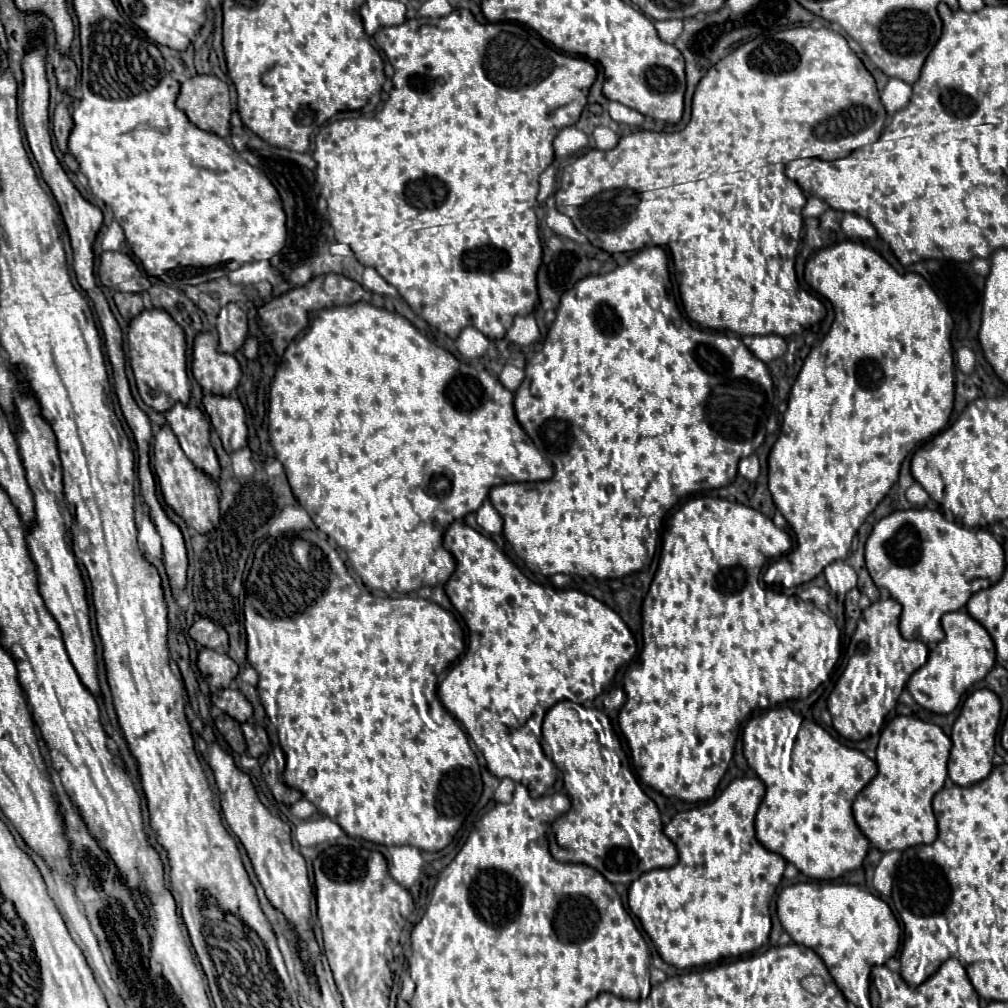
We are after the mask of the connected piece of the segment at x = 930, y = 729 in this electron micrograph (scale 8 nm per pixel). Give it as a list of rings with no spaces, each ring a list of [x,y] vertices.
[[[895,717],[883,728],[875,757],[879,773],[853,801],[855,823],[881,853],[935,841],[937,821],[931,801],[947,779],[949,751],[951,739],[933,723]]]

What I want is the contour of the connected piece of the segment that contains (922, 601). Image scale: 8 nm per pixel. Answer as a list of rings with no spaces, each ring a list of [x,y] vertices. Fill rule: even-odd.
[[[930,509],[894,510],[875,523],[865,543],[865,565],[873,583],[885,587],[891,597],[903,607],[899,631],[905,639],[921,643],[939,643],[943,639],[941,617],[949,611],[959,611],[967,605],[969,597],[999,581],[1005,569],[1003,547],[983,529],[969,529],[955,521],[945,521],[941,513]]]

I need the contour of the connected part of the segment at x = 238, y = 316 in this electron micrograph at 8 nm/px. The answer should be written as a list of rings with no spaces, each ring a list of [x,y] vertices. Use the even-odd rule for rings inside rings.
[[[235,303],[225,305],[217,315],[217,333],[221,353],[239,351],[247,339],[247,313]]]

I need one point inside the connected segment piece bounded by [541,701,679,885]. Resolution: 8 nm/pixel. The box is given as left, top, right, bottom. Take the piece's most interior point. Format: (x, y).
(612, 826)

